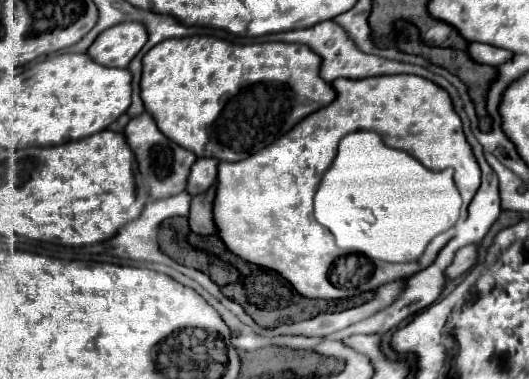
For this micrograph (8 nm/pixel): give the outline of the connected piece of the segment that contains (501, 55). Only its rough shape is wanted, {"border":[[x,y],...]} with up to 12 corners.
{"border":[[469,43],[467,53],[483,65],[499,65],[513,57],[507,49]]}

